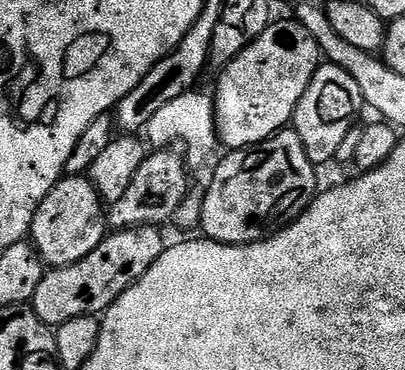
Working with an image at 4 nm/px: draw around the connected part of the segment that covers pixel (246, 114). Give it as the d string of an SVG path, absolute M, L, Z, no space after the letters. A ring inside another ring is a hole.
M277 18L221 70L224 72L214 90L214 135L225 143L228 151L241 151L244 147L258 145L276 132L285 130L293 122L298 101L302 101L302 93L306 93L314 73L321 66L320 47L314 37L306 33L306 29L302 29L295 18Z

